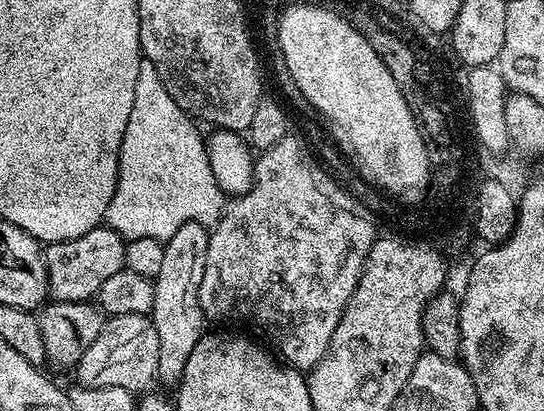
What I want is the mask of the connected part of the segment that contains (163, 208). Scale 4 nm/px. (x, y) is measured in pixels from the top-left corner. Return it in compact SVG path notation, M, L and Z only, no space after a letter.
M144 61L141 69L137 69L133 109L129 112L129 125L125 125L125 137L121 141L117 189L113 193L113 201L109 201L106 226L112 227L127 241L141 237L166 241L186 223L214 225L219 222L225 206L225 196L219 188L219 179L213 177L205 135L199 130L200 124L185 114L181 105L173 101L173 97L169 97L169 89L165 81L161 81L161 73L157 73L151 63Z

